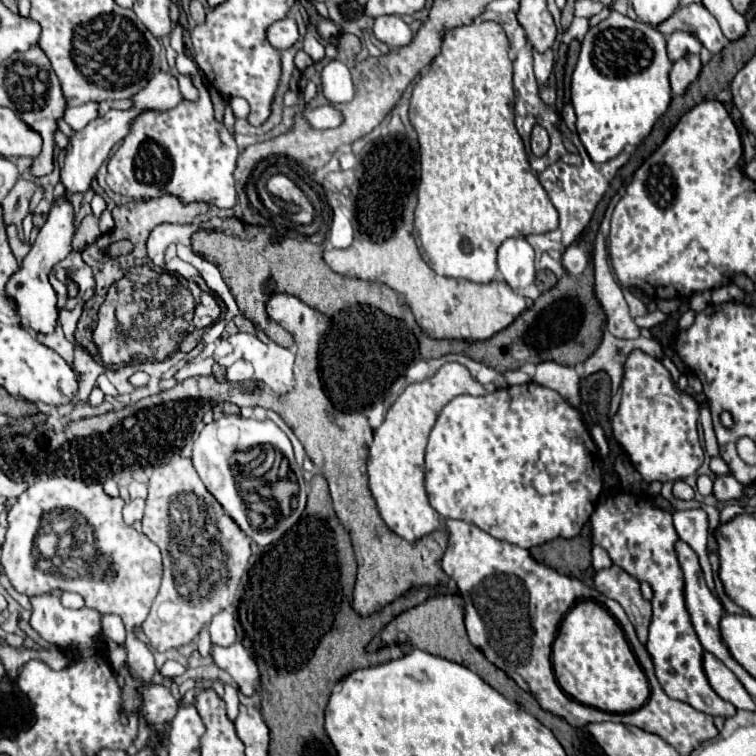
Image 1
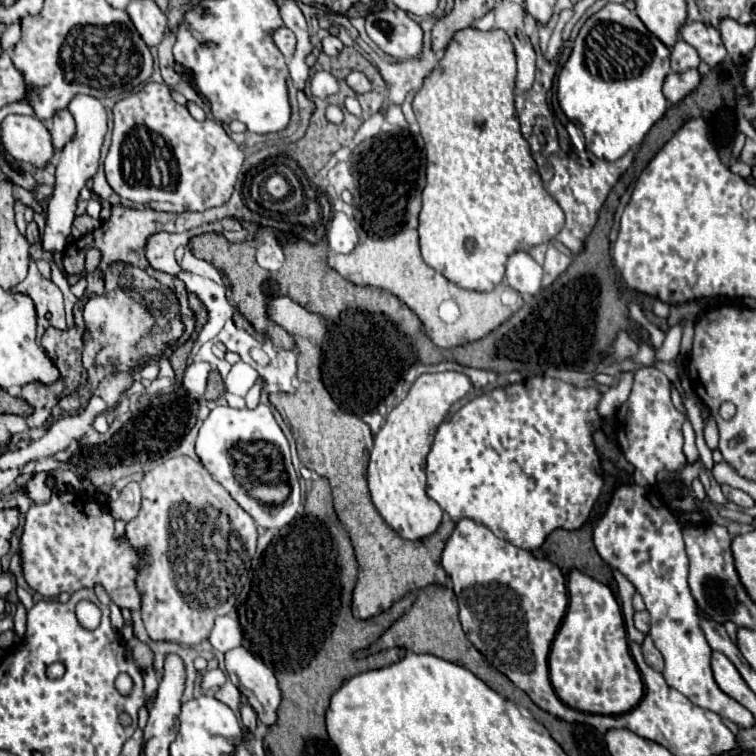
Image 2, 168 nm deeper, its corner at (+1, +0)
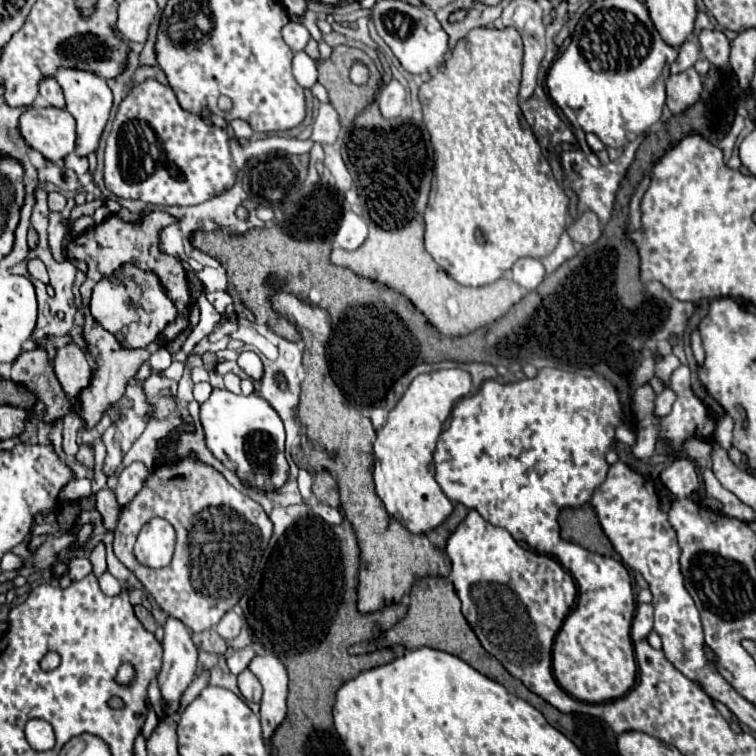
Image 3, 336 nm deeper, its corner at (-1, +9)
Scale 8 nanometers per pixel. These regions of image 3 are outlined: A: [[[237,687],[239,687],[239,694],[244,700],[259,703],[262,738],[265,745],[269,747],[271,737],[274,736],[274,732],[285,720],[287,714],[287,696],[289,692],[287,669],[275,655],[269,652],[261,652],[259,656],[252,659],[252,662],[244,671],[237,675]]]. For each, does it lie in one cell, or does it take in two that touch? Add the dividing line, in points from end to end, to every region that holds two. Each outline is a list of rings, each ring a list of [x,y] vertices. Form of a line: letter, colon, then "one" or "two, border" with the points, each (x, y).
A: two, border (247, 667), (261, 685), (262, 693), (259, 702)

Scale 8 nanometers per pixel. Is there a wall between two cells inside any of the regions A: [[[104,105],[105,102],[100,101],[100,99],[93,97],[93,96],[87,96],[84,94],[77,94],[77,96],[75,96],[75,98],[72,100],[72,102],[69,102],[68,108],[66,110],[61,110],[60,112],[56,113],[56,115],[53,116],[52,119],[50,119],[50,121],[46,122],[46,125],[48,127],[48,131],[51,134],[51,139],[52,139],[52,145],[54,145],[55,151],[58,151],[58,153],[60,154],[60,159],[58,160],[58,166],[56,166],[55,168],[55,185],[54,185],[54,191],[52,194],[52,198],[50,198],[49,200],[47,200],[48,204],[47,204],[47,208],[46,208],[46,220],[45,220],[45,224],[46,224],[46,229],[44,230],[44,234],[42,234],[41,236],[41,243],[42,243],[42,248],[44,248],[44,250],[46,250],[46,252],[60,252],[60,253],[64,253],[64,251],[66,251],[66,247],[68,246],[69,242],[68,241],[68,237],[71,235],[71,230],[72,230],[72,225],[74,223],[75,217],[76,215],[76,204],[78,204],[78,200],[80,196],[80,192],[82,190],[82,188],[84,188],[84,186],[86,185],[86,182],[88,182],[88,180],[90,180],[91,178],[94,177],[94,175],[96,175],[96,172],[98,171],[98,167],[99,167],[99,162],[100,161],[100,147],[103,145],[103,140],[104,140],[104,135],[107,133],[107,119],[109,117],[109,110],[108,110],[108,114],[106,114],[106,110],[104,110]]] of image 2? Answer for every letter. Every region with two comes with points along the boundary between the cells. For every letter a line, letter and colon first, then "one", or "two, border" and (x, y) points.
A: two, border (66, 109), (73, 117), (75, 135), (59, 153)

